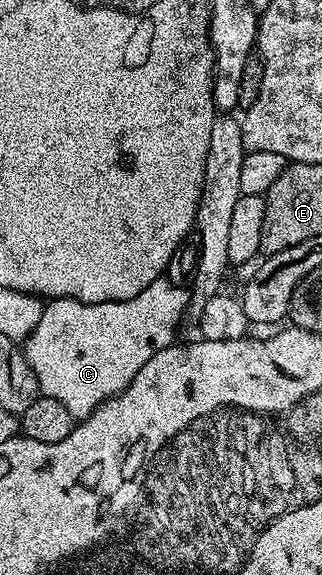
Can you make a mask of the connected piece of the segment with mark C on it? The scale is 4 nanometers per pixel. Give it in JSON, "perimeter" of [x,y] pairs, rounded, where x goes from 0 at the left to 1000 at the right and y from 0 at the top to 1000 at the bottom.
{"perimeter":[[[516,480],[478,487],[478,494],[466,494],[466,501],[429,508],[429,515],[416,515],[404,522],[379,522],[376,525],[258,525],[255,522],[230,522],[227,518],[168,518],[137,525],[130,557],[118,557],[118,570],[106,570],[96,584],[75,590],[68,607],[81,626],[93,633],[93,640],[106,647],[106,654],[118,661],[127,687],[143,692],[180,696],[180,703],[199,704],[205,717],[217,717],[217,723],[230,730],[258,730],[276,727],[298,715],[298,710],[332,696],[332,692],[357,692],[360,687],[376,685],[410,666],[416,654],[429,654],[441,633],[453,633],[453,626],[466,626],[466,619],[478,619],[503,605],[537,600],[540,590],[550,586],[550,583],[543,584],[547,572],[556,570],[559,558],[571,553],[571,544],[587,544],[587,539],[587,506],[568,497],[540,494]]]}

